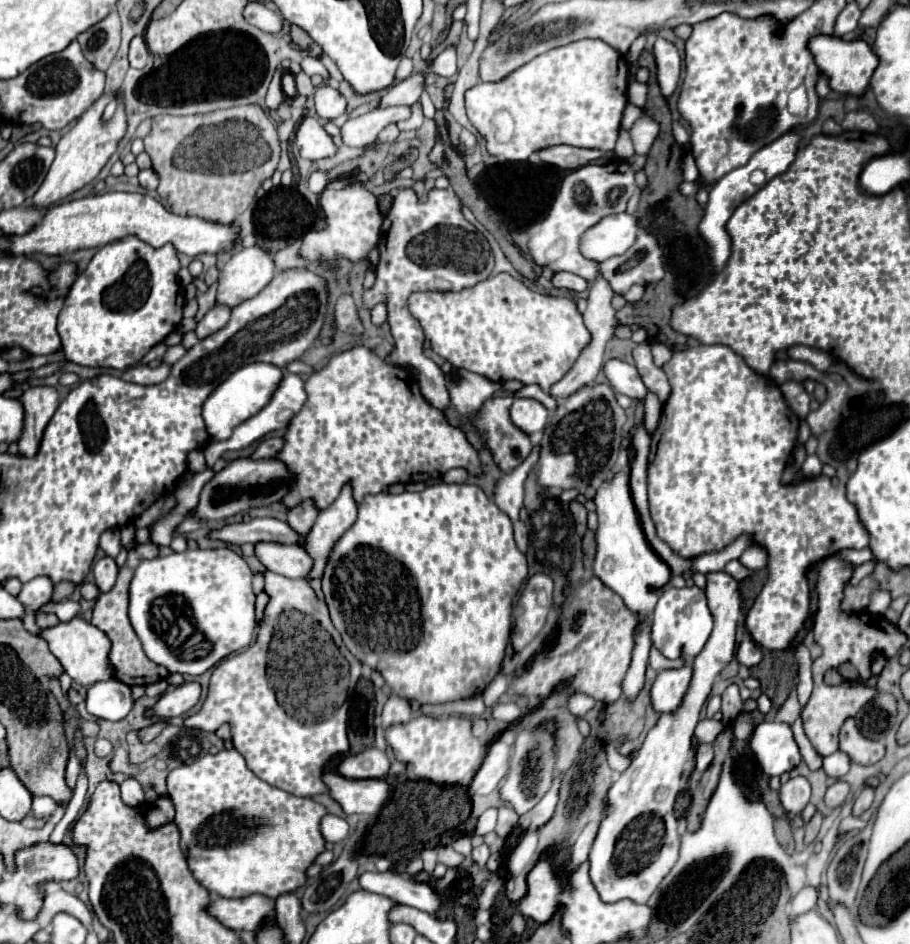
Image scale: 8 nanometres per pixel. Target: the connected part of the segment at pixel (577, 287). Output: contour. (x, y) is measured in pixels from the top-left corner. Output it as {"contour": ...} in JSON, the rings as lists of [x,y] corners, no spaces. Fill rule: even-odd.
{"contour":[[[558,272],[554,274],[554,280],[552,284],[556,288],[566,288],[566,290],[572,290],[572,292],[584,292],[588,288],[588,282],[576,274],[570,274],[570,272]]]}

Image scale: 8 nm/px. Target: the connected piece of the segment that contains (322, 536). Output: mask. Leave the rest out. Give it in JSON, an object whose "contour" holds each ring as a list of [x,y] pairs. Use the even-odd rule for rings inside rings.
{"contour":[[[348,482],[340,496],[320,512],[316,518],[312,530],[306,536],[306,552],[316,560],[316,568],[312,568],[312,578],[322,576],[324,560],[328,560],[328,552],[332,550],[332,544],[356,522],[356,502],[352,496],[352,484]]]}

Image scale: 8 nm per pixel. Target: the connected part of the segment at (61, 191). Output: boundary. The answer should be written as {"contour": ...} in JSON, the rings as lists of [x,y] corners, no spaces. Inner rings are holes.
{"contour":[[[108,92],[108,94],[102,94],[98,100],[94,100],[92,106],[78,118],[78,122],[60,138],[60,142],[56,146],[56,158],[52,162],[52,168],[48,170],[48,176],[46,176],[44,184],[40,186],[40,190],[36,192],[36,196],[32,196],[32,204],[38,208],[48,208],[48,206],[56,204],[58,200],[66,198],[68,194],[80,190],[82,186],[90,184],[98,176],[98,172],[104,168],[108,158],[116,152],[118,142],[126,134],[126,128],[128,128],[126,108],[124,108],[124,100],[122,100],[120,92]],[[112,100],[118,100],[118,108],[116,108],[114,116],[108,122],[104,122],[102,112],[104,112],[106,104]]]}

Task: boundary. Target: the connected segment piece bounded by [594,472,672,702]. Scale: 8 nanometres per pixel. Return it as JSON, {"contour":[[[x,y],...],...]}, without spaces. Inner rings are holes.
{"contour":[[[618,472],[612,478],[604,480],[604,484],[596,492],[594,504],[596,504],[598,522],[600,522],[596,530],[598,552],[596,552],[596,562],[594,562],[594,574],[622,598],[628,610],[634,612],[640,620],[634,632],[632,660],[622,680],[622,694],[626,702],[634,702],[646,682],[648,652],[652,646],[650,628],[652,628],[652,612],[656,606],[656,596],[650,592],[666,586],[672,578],[672,572],[670,572],[670,566],[662,558],[658,558],[658,554],[650,548],[650,544],[644,538],[640,518],[636,514],[636,506],[628,492],[628,472]]]}

